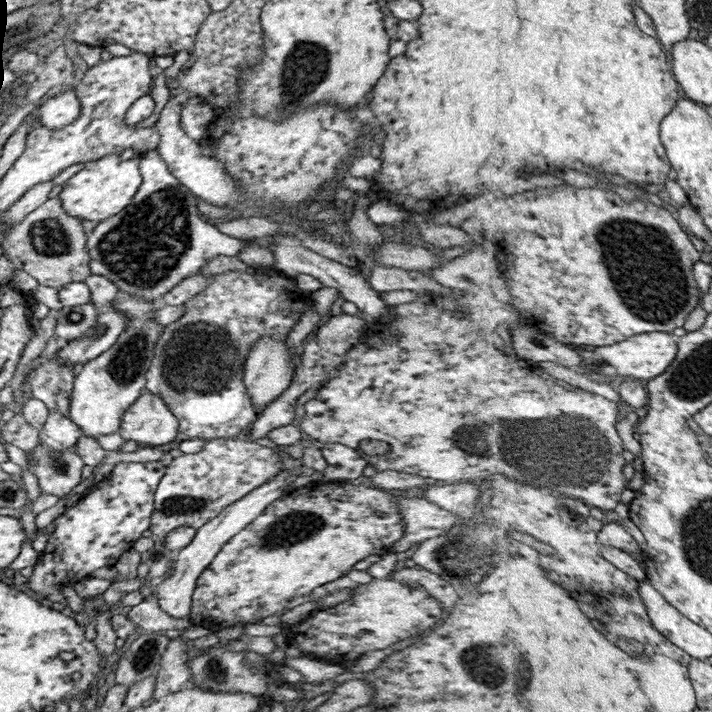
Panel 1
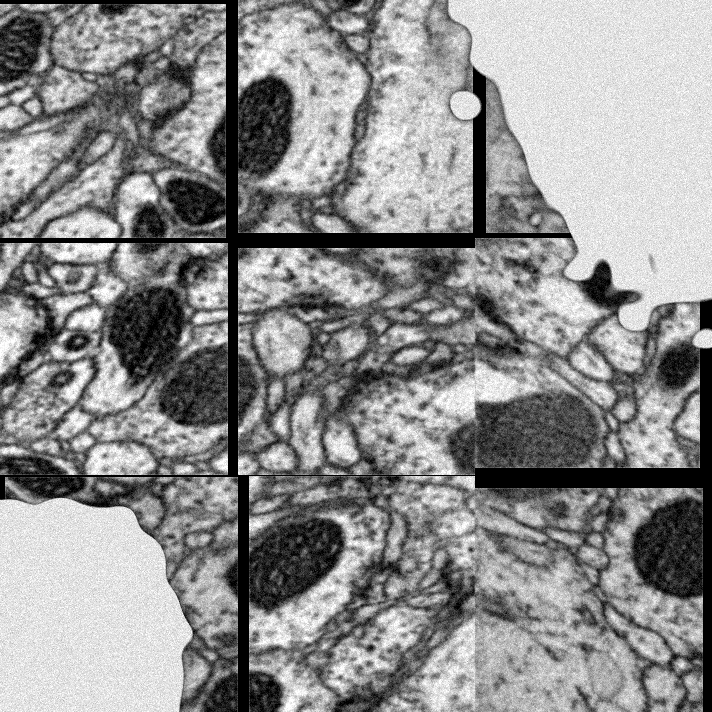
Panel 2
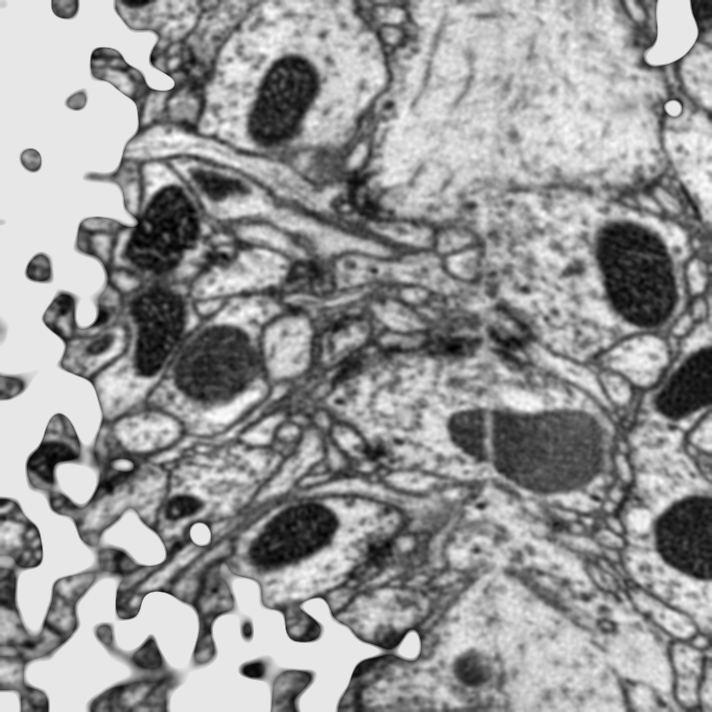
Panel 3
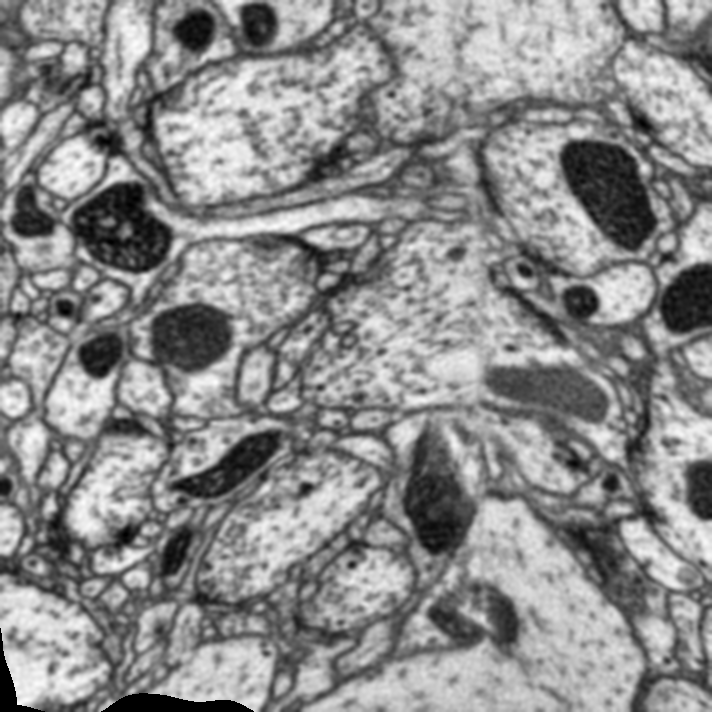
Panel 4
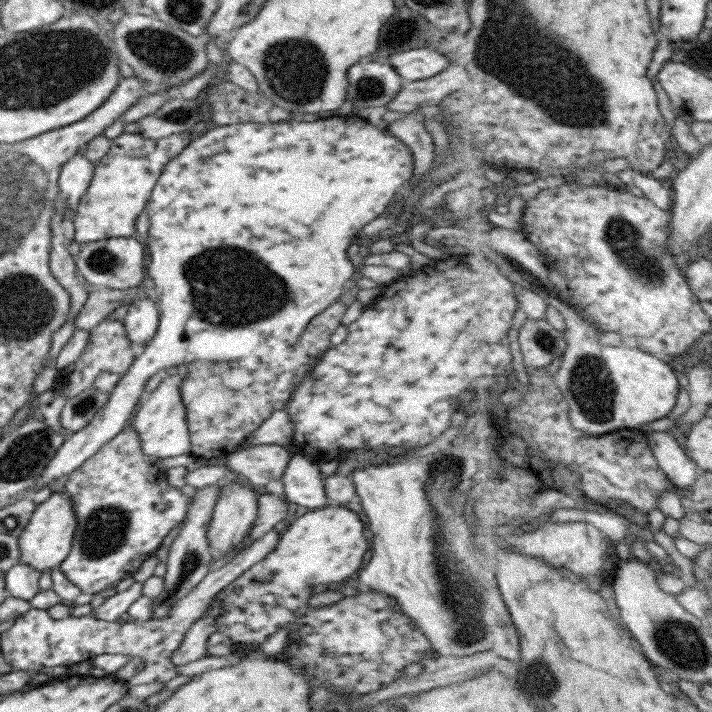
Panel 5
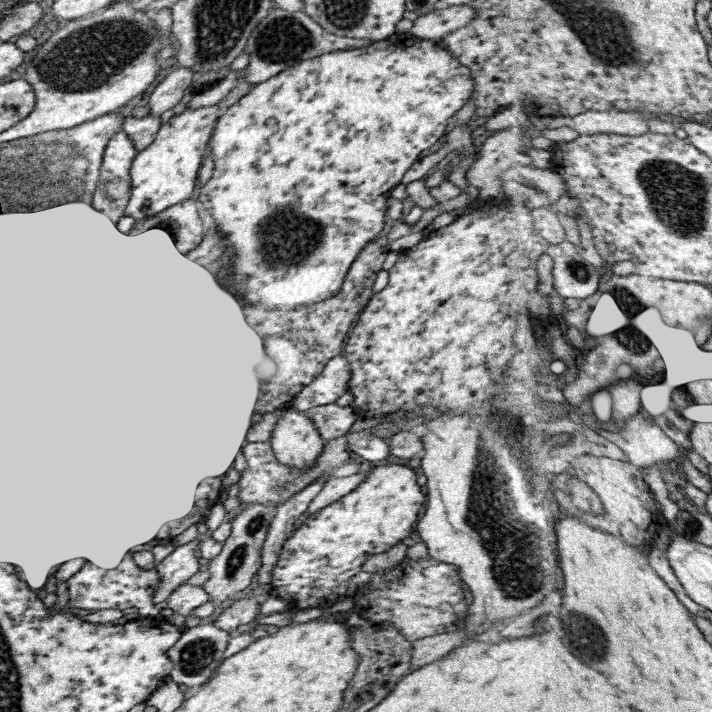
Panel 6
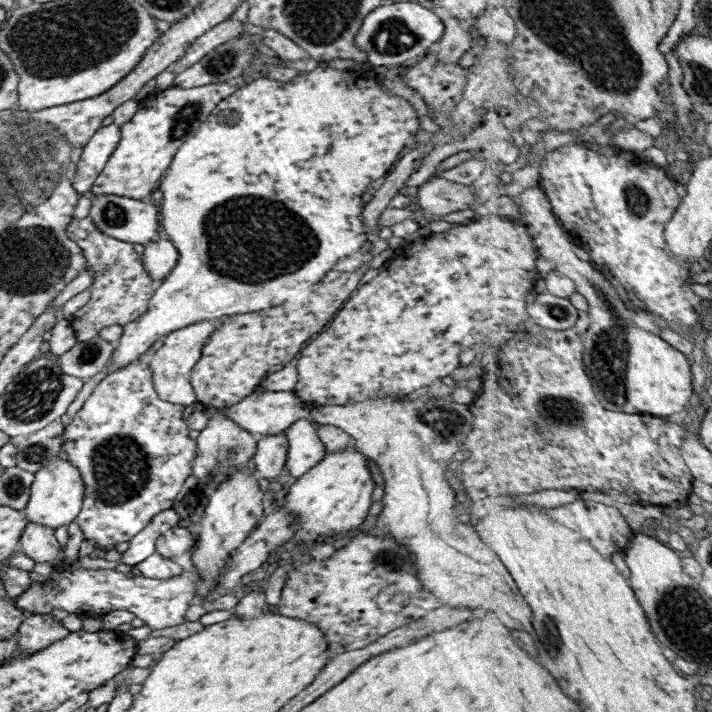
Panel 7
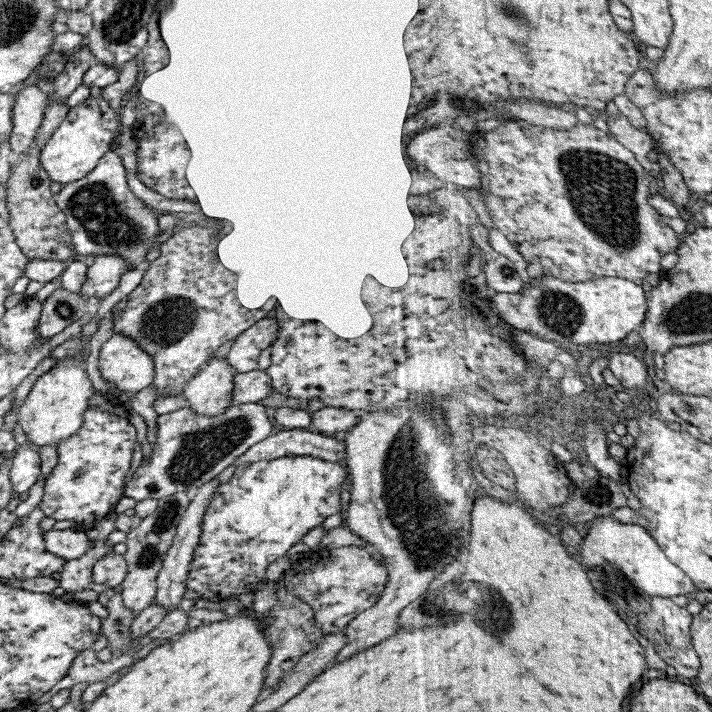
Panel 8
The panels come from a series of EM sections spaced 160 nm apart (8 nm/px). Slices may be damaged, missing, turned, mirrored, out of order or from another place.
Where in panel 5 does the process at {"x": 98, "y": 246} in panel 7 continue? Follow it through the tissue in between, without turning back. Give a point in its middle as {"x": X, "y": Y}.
{"x": 108, "y": 347}

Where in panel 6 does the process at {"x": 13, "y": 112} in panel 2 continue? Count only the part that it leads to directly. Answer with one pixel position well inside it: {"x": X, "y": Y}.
{"x": 112, "y": 192}

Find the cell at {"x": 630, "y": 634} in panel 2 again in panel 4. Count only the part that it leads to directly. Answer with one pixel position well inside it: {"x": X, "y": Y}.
{"x": 639, "y": 534}

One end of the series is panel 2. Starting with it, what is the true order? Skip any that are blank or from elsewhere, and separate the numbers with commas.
2, 3, 1, 4, 8, 6, 5, 7

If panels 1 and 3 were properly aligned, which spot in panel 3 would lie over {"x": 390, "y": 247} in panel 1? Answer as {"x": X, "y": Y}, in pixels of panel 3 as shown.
{"x": 389, "y": 245}

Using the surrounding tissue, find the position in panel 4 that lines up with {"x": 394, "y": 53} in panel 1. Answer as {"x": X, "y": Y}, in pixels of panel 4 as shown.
{"x": 347, "y": 25}

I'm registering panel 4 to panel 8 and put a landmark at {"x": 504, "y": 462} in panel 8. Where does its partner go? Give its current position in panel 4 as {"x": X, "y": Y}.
{"x": 521, "y": 448}

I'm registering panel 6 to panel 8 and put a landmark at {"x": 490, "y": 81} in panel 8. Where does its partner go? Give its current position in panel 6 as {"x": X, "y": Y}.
{"x": 568, "y": 104}

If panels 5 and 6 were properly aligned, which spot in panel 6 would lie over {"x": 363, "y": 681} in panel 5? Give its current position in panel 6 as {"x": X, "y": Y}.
{"x": 423, "y": 624}

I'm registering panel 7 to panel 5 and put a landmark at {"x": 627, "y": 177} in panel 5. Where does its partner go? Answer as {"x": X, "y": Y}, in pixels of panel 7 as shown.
{"x": 640, "y": 152}

